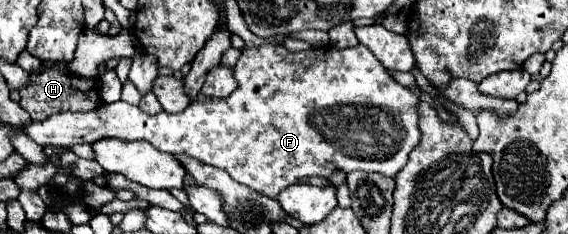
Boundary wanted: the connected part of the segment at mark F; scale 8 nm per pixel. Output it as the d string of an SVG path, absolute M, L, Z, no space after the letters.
M260 45L242 51L242 57L234 65L234 77L238 87L232 95L222 99L200 95L182 113L162 111L158 115L148 115L126 101L116 101L102 103L98 109L88 113L67 111L44 121L31 121L23 126L23 131L39 145L54 147L94 143L108 137L124 141L144 139L164 153L184 153L206 165L224 169L234 181L268 197L276 197L280 189L286 189L300 177L328 177L336 169L344 173L366 171L396 177L402 165L406 165L410 151L418 145L418 99L410 93L410 89L402 87L386 73L382 63L364 45L350 49L336 49L328 45L300 53L288 51L284 45Z

